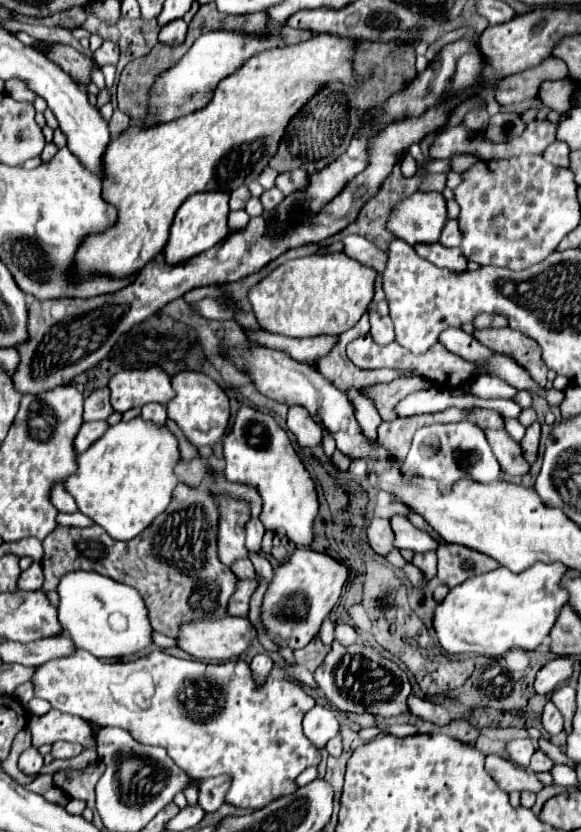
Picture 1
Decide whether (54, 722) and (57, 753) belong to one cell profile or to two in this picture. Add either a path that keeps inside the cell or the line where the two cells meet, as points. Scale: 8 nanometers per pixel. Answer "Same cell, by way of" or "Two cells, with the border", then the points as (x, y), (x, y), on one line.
Two cells, with the border (52, 746), (56, 741), (69, 741), (71, 742), (71, 744), (82, 745), (84, 749)

